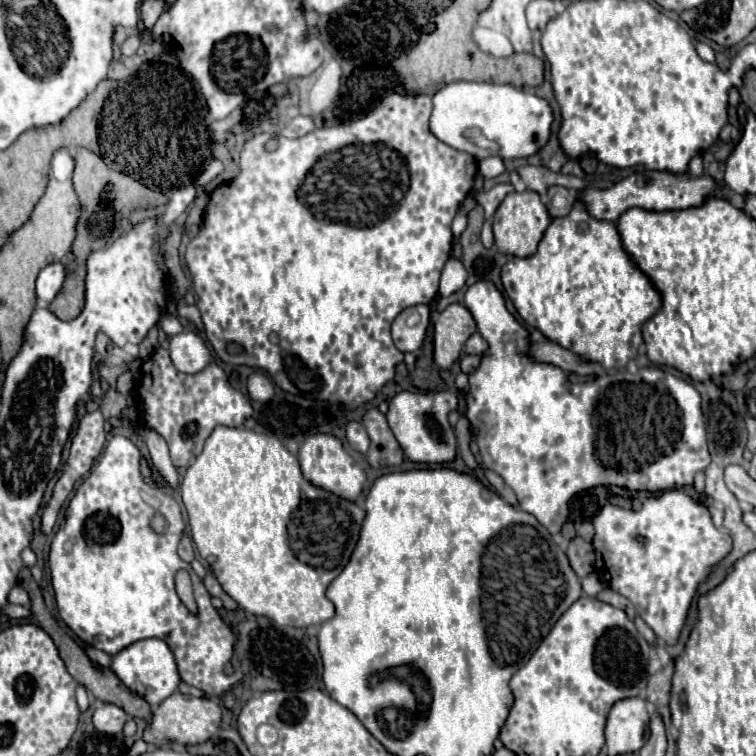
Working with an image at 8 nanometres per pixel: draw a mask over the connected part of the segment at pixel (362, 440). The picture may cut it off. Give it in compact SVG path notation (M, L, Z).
M356 421L348 423L348 427L346 427L346 437L348 437L350 445L352 445L356 451L368 453L368 449L370 449L370 437L368 437L368 433L366 433L366 429L364 429L362 423L356 423Z

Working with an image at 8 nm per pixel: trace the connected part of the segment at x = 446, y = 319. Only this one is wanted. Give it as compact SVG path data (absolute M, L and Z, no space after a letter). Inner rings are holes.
M462 303L448 305L438 321L434 323L434 363L440 369L450 369L454 361L460 359L464 343L468 335L476 331L476 323L472 315L468 317L468 309ZM470 321L470 333L468 333Z

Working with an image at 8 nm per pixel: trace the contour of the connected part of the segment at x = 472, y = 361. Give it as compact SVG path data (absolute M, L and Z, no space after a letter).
M464 355L460 359L460 367L464 373L472 373L480 365L480 361L482 361L482 355Z

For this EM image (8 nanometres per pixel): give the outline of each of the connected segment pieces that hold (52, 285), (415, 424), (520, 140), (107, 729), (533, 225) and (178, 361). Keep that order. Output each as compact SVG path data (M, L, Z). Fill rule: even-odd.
M60 261L50 263L48 267L44 267L40 271L38 279L36 279L36 295L38 295L38 299L50 303L58 295L58 291L62 289L66 277L68 277L68 269Z
M402 391L390 401L390 409L386 413L388 425L408 461L442 465L456 459L458 443L454 429L448 423L448 411L456 407L458 407L458 397L450 391L436 391L436 393Z
M456 81L444 85L434 97L432 111L432 133L446 145L472 153L472 157L486 159L498 155L502 159L520 159L536 155L552 137L554 109L550 103L528 89L518 89L514 85L496 83L470 83ZM478 129L486 139L494 141L498 149L480 149L466 137L466 131Z
M106 703L104 707L98 707L94 711L94 717L92 717L94 727L100 729L102 733L108 733L108 735L120 733L124 723L126 723L126 719L128 719L128 715L120 707L110 705L110 703Z
M524 191L524 193L508 193L506 199L500 203L492 227L494 227L494 239L496 247L504 255L514 255L514 257L530 257L536 253L538 243L544 237L544 231L550 225L550 215L546 207L542 205L538 193L534 191Z
M182 331L170 339L170 357L174 367L188 375L202 371L210 363L208 347L192 331Z

